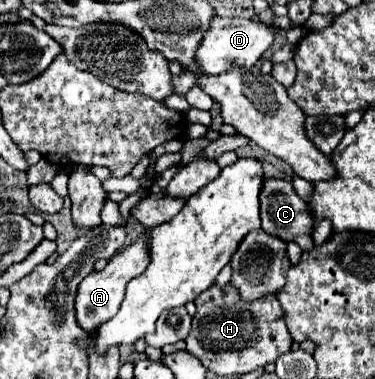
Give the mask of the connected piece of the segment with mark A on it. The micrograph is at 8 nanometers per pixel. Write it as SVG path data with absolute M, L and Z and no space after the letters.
M146 229L140 233L140 237L136 241L132 241L128 247L124 247L120 253L116 253L102 271L90 273L80 283L78 295L76 295L78 325L88 333L96 333L96 329L104 321L112 319L120 309L120 301L124 301L124 289L126 289L128 281L132 281L132 277L138 277L140 273L144 273L144 267L148 267L148 261L150 261L150 233Z

